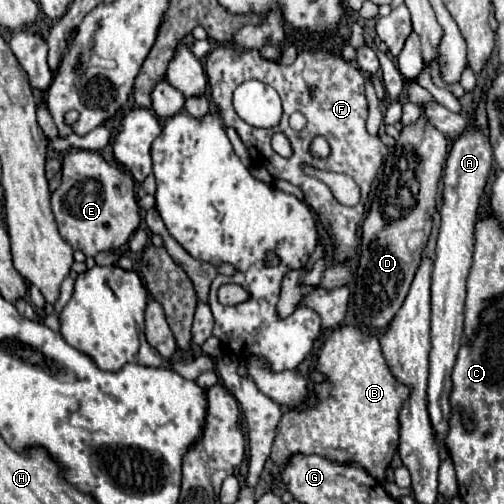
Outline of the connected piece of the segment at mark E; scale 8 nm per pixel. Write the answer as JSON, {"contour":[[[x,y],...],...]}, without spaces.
{"contour":[[[69,150],[65,154],[61,186],[51,194],[51,206],[61,238],[85,256],[121,248],[141,222],[131,174],[105,162],[99,152],[89,150]]]}

